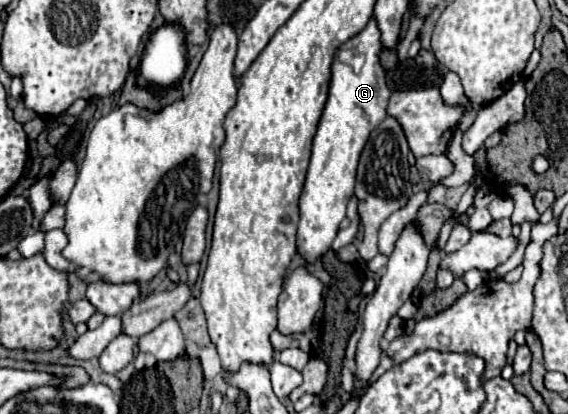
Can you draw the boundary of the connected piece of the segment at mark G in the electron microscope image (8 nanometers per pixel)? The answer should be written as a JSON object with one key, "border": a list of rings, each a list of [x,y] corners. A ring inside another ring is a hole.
{"border":[[[370,17],[368,25],[358,35],[348,39],[344,45],[346,47],[356,45],[364,55],[354,55],[352,50],[341,47],[333,59],[328,101],[324,105],[318,131],[314,135],[312,159],[304,191],[300,195],[300,223],[296,243],[298,251],[308,261],[322,257],[336,237],[338,225],[346,217],[346,205],[354,193],[354,177],[360,153],[372,129],[386,117],[386,103],[390,97],[390,89],[386,85],[386,73],[380,65],[382,41],[376,19]]]}

